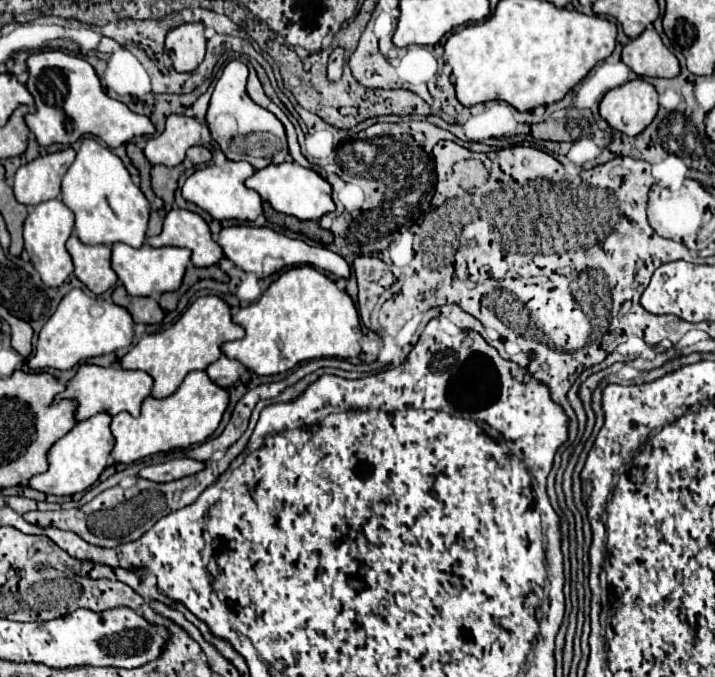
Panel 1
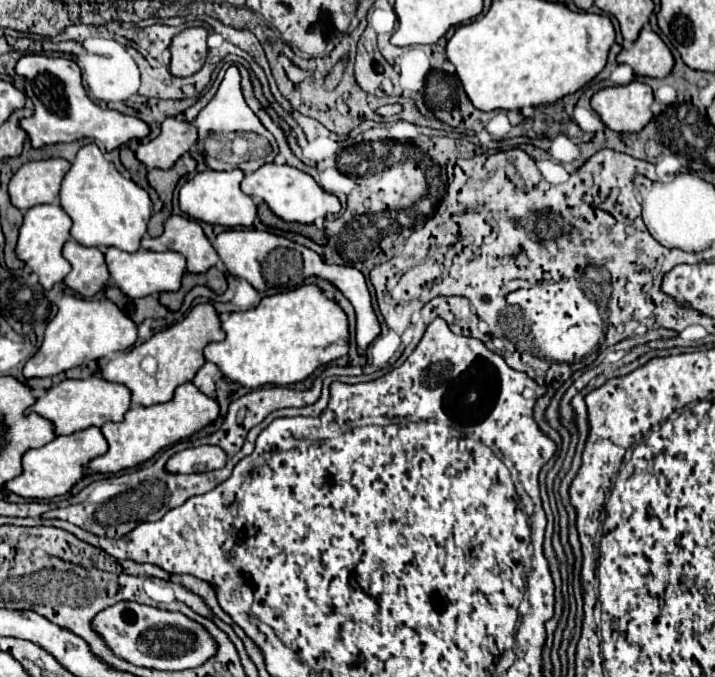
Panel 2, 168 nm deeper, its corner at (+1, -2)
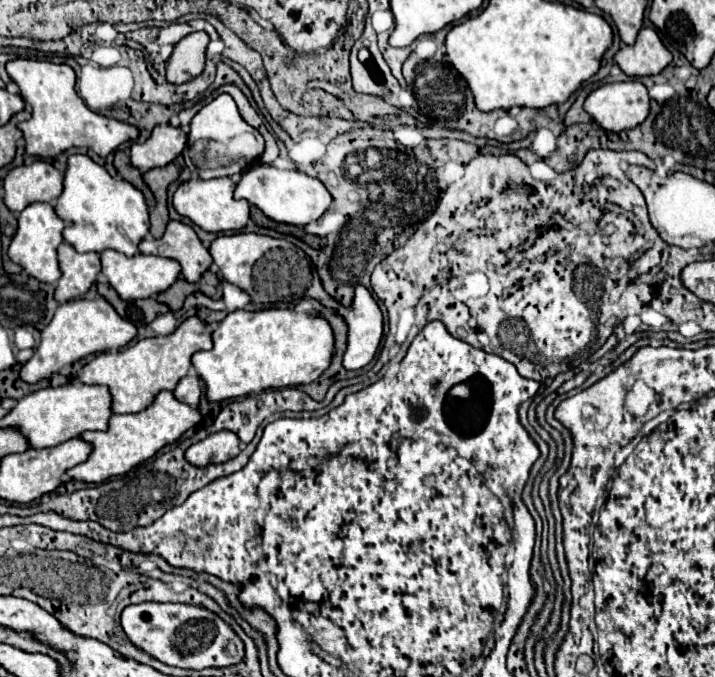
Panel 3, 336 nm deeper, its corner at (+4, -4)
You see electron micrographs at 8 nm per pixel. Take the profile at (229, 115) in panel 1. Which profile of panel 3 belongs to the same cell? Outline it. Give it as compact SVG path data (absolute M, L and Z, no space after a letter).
M220 94L210 104L206 104L190 122L190 134L186 144L186 154L192 164L198 168L194 174L198 178L220 178L220 176L236 176L242 168L254 162L264 150L264 140L258 130L248 126L238 112L236 102L228 94Z

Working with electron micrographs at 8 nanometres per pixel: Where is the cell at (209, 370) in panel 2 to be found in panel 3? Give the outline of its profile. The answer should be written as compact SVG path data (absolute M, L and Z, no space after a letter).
M186 376L186 378L182 378L172 394L176 396L176 400L180 400L180 402L192 406L192 408L198 408L198 400L202 396L200 378L198 376Z

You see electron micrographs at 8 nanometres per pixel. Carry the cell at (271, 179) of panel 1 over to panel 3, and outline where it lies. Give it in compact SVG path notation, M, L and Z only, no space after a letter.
M270 164L256 166L242 174L242 178L236 184L234 198L244 198L250 204L258 206L270 220L282 222L282 224L294 224L294 226L306 226L308 222L318 220L326 208L332 202L330 192L324 188L324 184L308 174L300 178L292 178L292 174L298 174L298 170L280 170Z

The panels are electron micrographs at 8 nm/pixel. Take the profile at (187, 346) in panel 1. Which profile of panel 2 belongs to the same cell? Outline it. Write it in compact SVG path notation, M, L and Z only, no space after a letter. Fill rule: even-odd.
M197 304L185 320L157 332L147 342L133 346L127 352L119 352L113 360L109 360L103 366L103 378L109 382L125 384L131 390L131 402L139 406L153 406L161 402L169 402L175 394L175 388L193 380L199 368L205 364L203 348L209 342L221 342L225 338L225 332L221 328L219 314L211 304ZM145 356L153 356L157 360L157 372L151 376L141 370L141 360Z

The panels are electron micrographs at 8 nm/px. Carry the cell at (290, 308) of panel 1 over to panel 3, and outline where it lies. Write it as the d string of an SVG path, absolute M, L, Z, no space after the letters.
M282 308L230 312L212 332L212 342L212 350L192 356L192 366L206 386L208 402L224 402L268 388L310 384L330 366L334 354L334 334L324 318Z

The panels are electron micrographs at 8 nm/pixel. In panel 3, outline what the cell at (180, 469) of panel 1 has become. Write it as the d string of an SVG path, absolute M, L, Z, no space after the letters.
M220 430L186 450L186 460L194 466L222 464L240 454L240 438L230 430Z

